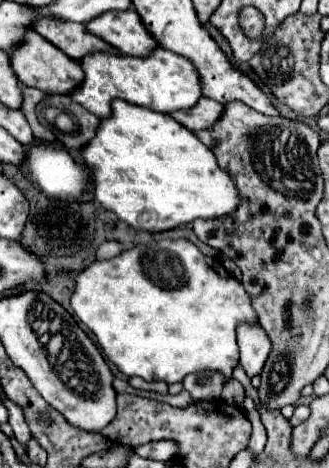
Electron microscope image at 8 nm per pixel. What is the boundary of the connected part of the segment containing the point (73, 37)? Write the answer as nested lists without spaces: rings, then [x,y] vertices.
[[[47,16],[47,18],[37,20],[37,24],[33,24],[33,28],[45,40],[55,44],[65,54],[69,54],[73,60],[81,60],[81,56],[85,56],[89,52],[95,52],[95,50],[107,50],[107,52],[113,52],[113,54],[117,52],[113,46],[109,46],[101,38],[93,36],[91,32],[85,30],[83,24],[77,24],[77,22],[59,24],[51,16]]]

